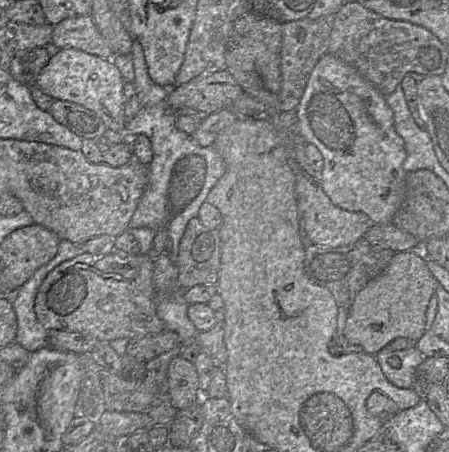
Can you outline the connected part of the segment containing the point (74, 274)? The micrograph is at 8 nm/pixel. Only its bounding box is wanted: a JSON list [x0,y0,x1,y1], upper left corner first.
[34,227,166,343]

